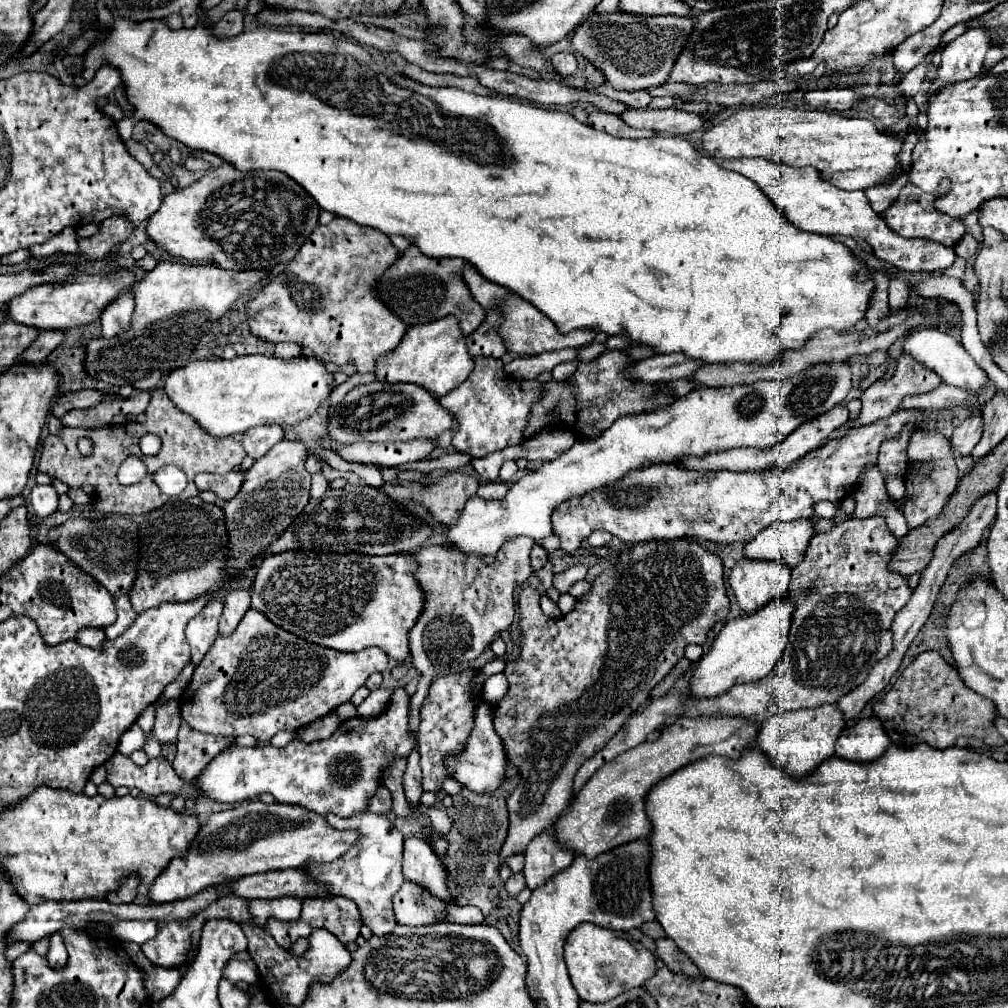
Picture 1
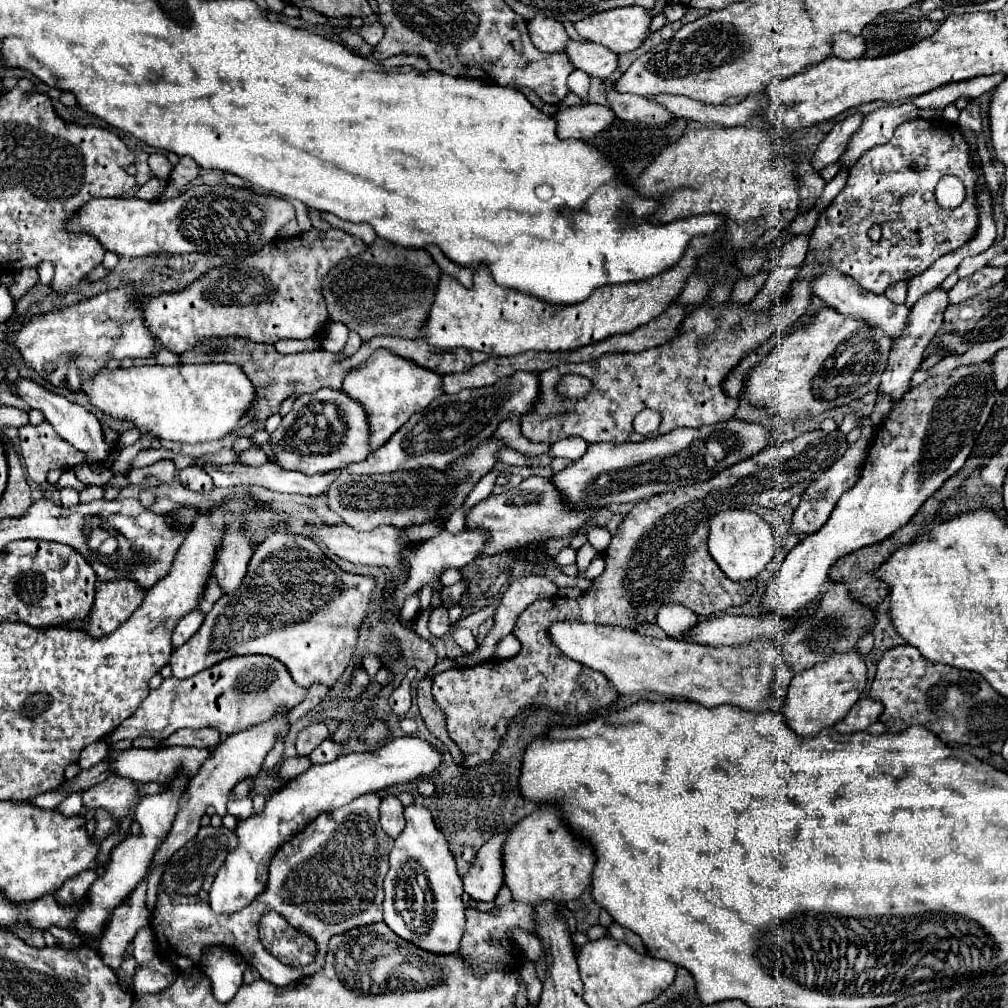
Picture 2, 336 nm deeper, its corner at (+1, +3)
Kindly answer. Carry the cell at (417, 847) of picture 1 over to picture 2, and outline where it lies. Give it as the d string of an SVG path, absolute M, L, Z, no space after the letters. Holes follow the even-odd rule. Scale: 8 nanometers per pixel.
M389 795L381 801L381 807L379 807L379 817L381 817L381 827L385 829L387 835L391 835L393 839L403 831L405 823L403 823L403 805L397 797Z

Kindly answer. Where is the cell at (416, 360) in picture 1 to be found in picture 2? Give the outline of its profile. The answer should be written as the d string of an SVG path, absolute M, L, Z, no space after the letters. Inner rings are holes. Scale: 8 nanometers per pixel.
M377 349L365 363L355 367L349 375L345 375L341 391L361 403L369 415L369 445L377 451L383 443L391 439L391 435L407 423L407 419L425 409L433 399L437 399L441 391L441 377L433 371L425 371L407 359L401 359L387 349Z

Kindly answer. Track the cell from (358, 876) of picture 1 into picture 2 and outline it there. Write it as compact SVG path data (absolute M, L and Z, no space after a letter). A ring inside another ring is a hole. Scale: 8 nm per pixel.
M361 795L353 803L329 813L321 813L299 835L287 841L273 857L267 887L249 907L231 915L217 915L197 895L167 895L159 885L157 905L151 927L157 937L159 955L177 969L195 967L201 951L213 945L235 949L263 979L285 987L301 977L313 975L323 967L327 943L333 935L353 927L383 921L383 879L389 869L389 849L393 839L379 823L379 795ZM267 911L281 913L297 931L317 941L317 959L305 967L281 965L259 941L259 921ZM157 929L157 931L155 931Z

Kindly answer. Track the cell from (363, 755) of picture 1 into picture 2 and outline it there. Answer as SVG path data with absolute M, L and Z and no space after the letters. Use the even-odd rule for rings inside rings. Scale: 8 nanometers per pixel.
M131 747L125 751L111 749L107 755L107 761L109 761L111 773L121 775L125 779L135 779L137 783L147 783L147 781L171 783L177 767L183 767L183 771L189 777L193 777L207 757L209 757L207 749L195 749L195 747L159 747L159 749L135 749L135 747Z

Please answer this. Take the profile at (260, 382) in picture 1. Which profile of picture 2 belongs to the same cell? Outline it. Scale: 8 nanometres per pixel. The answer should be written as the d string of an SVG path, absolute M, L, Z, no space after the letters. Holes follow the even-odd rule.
M207 363L207 365L135 365L129 369L99 369L93 377L87 377L81 383L81 393L89 397L103 415L109 415L117 421L129 421L141 431L141 439L135 443L135 455L141 449L149 449L151 439L167 439L177 443L205 443L221 439L227 433L235 431L239 419L249 409L255 389L245 377L241 367L231 363Z

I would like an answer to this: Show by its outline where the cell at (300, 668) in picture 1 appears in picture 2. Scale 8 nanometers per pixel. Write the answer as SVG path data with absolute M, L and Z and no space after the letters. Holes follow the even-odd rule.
M265 655L233 657L217 663L193 677L163 679L159 689L153 689L147 699L137 707L135 715L125 719L121 727L105 735L105 743L115 743L119 739L151 737L165 741L171 733L183 727L217 727L223 735L247 729L253 723L267 721L279 705L295 707L305 699L307 689L295 685L289 671L275 659Z

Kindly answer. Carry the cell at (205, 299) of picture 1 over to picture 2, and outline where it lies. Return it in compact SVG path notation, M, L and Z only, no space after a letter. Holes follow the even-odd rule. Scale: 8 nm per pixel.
M131 287L101 293L83 299L65 309L55 309L47 315L33 315L17 333L5 337L21 353L25 365L37 371L55 387L77 391L81 381L105 367L109 359L147 359L153 355L155 339L143 325L139 309L139 293Z

